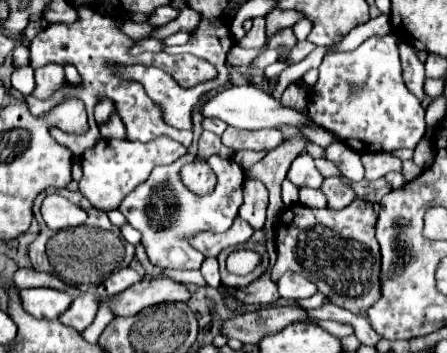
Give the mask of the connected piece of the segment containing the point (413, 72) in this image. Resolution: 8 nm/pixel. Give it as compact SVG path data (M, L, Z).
M402 44L400 46L400 60L402 60L402 68L404 68L404 82L408 86L408 90L418 98L424 100L424 64L416 58L416 50L412 50L412 46Z

